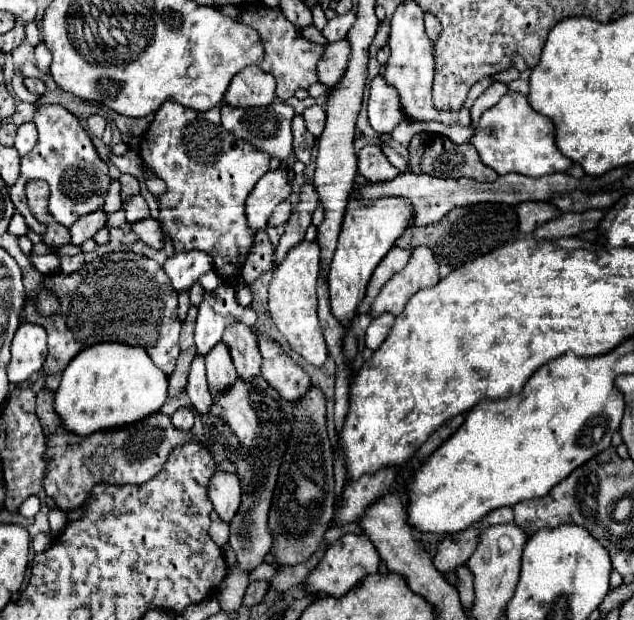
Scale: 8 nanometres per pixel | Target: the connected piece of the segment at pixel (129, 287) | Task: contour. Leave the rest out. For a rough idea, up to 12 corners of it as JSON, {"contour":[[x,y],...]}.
{"contour":[[134,252],[44,276],[46,374],[88,346],[142,346],[170,376],[180,354],[178,296]]}

